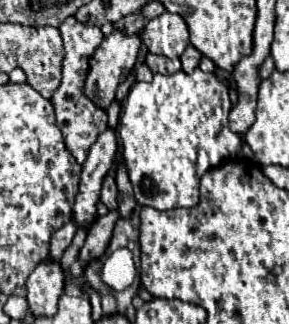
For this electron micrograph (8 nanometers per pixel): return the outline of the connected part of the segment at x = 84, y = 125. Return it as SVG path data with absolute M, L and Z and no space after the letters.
M68 17L62 25L60 25L60 31L62 31L62 39L64 39L64 63L62 63L62 83L60 87L54 91L52 95L52 105L54 105L54 111L56 111L56 121L58 121L58 127L64 135L64 141L66 141L66 147L68 151L76 157L76 161L82 165L88 157L88 149L90 145L98 139L100 133L104 133L108 129L108 123L106 123L106 111L98 109L84 93L82 93L82 85L84 85L84 79L86 79L86 73L88 73L88 61L94 53L94 49L102 43L104 39L104 33L100 31L100 27L94 27L94 25L82 25L80 21L76 21L76 17Z

